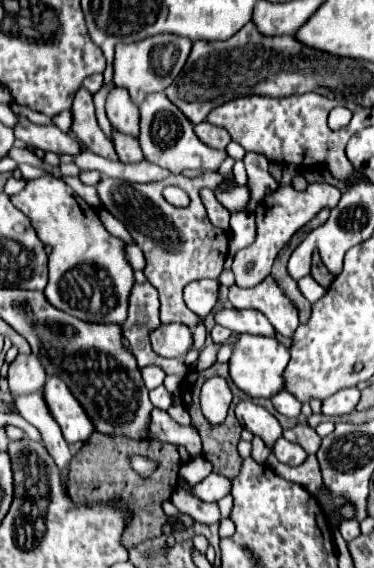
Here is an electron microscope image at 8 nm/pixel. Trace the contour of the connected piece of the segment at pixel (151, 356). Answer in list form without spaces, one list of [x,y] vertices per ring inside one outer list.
[[[149,282],[133,286],[133,292],[129,296],[129,316],[127,316],[125,324],[121,326],[123,336],[131,342],[131,352],[133,352],[139,366],[157,364],[167,374],[185,376],[189,368],[181,360],[161,358],[151,350],[149,330],[153,330],[155,326],[161,324],[159,298],[157,296],[159,296],[159,292],[155,292],[155,288],[151,288]]]

